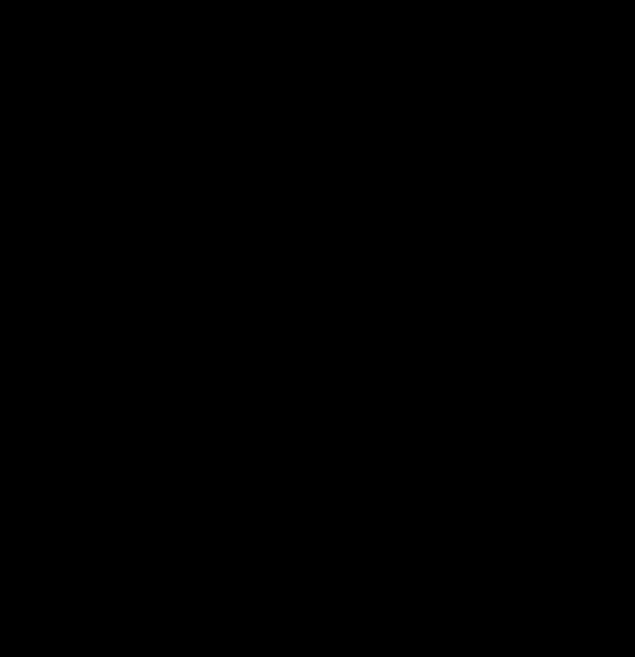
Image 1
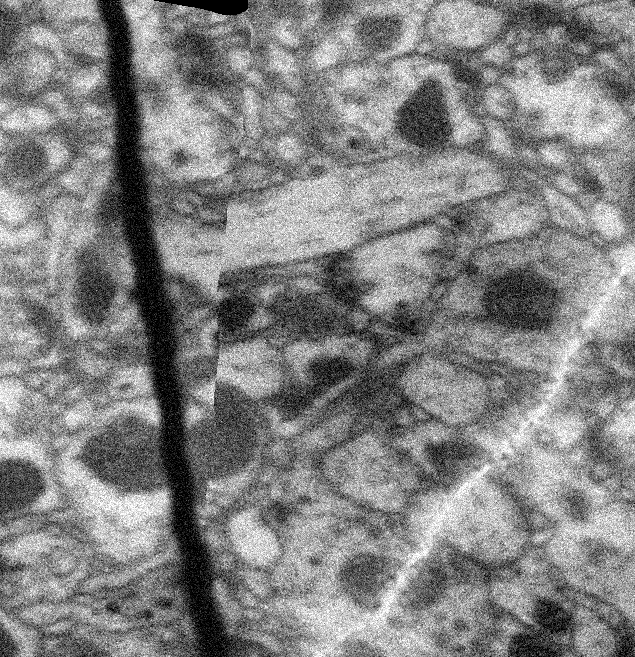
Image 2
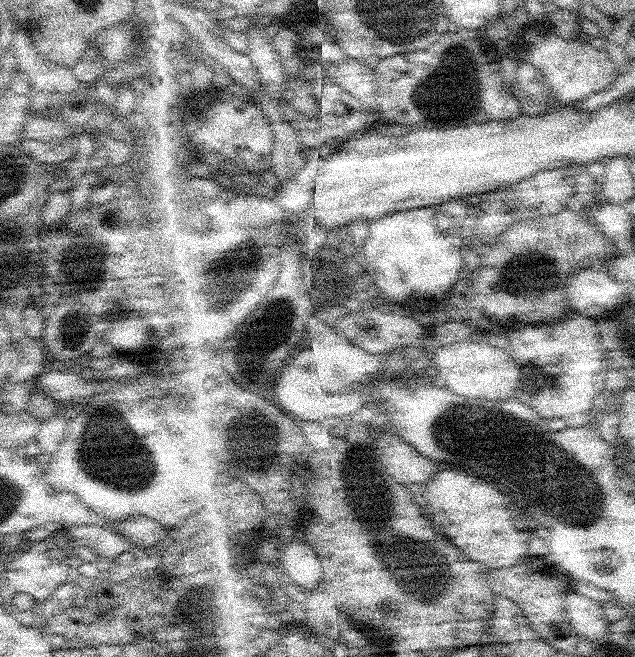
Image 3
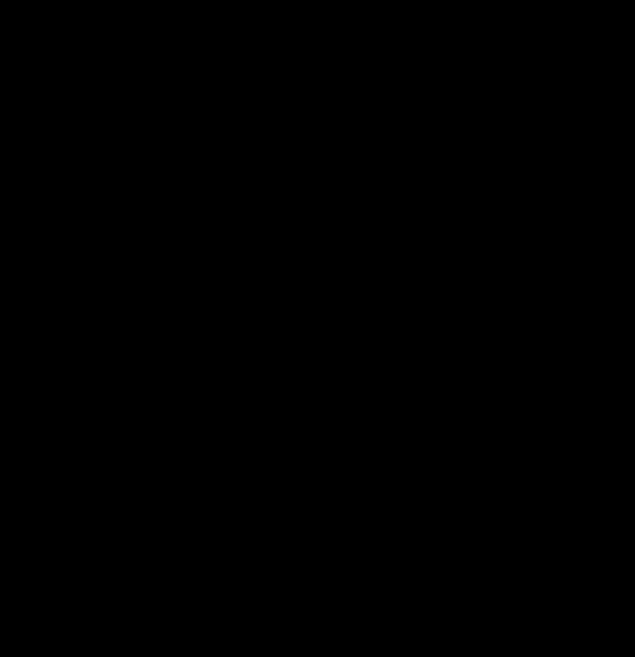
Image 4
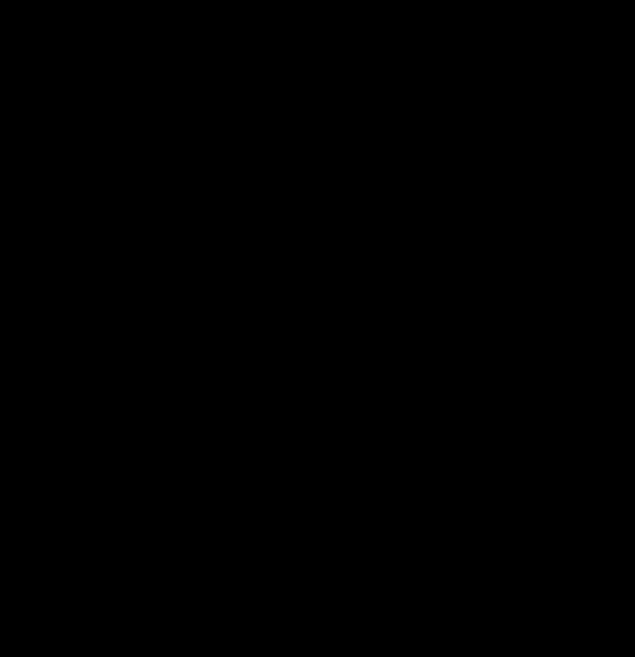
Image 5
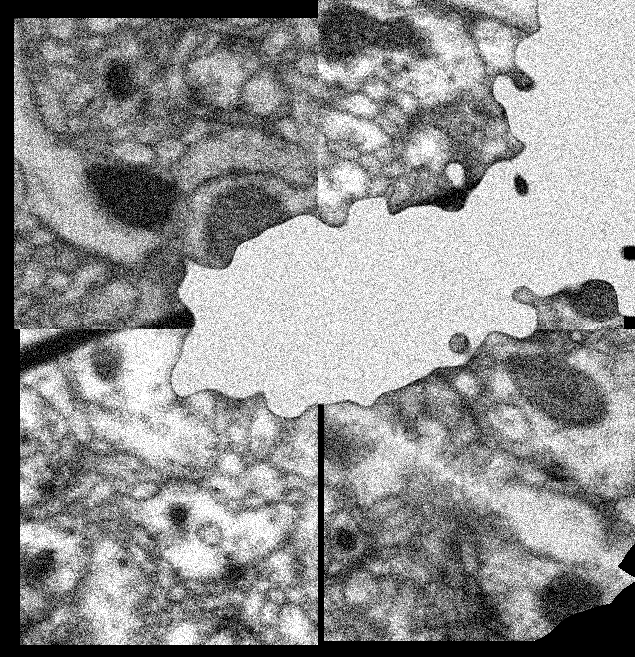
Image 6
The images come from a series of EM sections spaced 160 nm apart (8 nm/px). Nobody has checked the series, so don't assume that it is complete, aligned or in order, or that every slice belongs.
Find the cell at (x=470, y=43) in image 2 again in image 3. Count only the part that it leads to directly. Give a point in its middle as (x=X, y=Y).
(x=472, y=0)

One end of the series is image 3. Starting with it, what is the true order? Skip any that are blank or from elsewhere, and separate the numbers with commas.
3, 2, 6

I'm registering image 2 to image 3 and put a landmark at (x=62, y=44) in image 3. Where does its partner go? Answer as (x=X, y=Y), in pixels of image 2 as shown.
(x=84, y=36)

